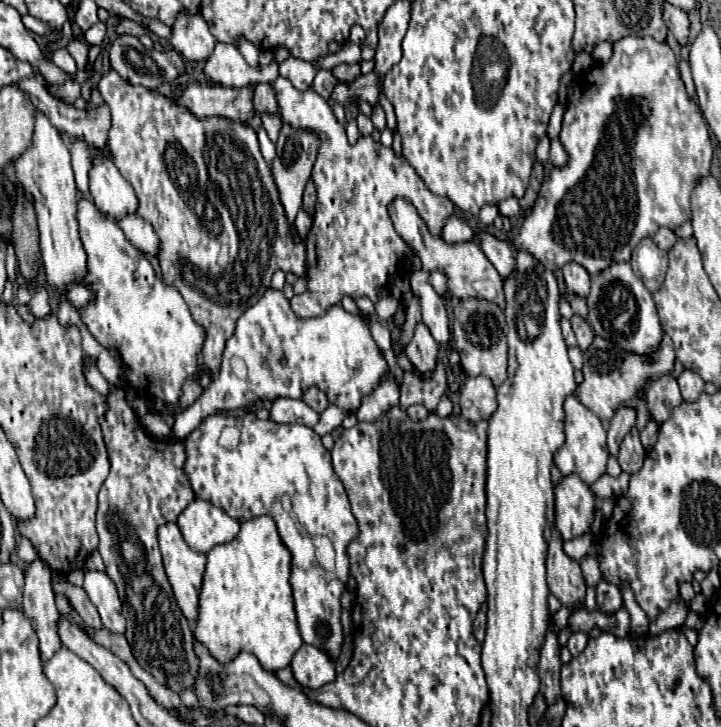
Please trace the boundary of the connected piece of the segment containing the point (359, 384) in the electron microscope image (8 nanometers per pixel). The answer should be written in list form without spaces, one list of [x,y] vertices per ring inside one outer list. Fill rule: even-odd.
[[[268,290],[258,304],[248,308],[236,324],[234,336],[226,342],[220,374],[202,392],[202,396],[186,408],[174,422],[174,438],[184,440],[208,416],[244,408],[260,398],[302,398],[304,390],[318,386],[328,400],[346,412],[360,406],[362,396],[370,394],[378,380],[388,372],[388,364],[370,336],[368,322],[356,322],[342,306],[330,308],[318,320],[298,320],[290,312],[290,302],[282,292]],[[232,358],[240,358],[246,366],[244,378],[234,372]]]

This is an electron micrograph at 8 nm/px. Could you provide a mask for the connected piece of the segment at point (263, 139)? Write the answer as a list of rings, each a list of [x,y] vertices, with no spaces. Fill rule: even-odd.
[[[258,128],[258,130],[256,130],[256,134],[258,134],[260,152],[262,152],[264,160],[270,164],[270,160],[274,160],[274,142],[268,138],[268,134],[266,134],[266,130],[264,130],[264,128]]]

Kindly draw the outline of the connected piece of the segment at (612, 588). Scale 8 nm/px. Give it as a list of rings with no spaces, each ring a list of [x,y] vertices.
[[[600,580],[600,584],[596,586],[596,600],[598,600],[598,608],[600,610],[614,612],[614,610],[618,610],[622,606],[620,588],[616,584]]]

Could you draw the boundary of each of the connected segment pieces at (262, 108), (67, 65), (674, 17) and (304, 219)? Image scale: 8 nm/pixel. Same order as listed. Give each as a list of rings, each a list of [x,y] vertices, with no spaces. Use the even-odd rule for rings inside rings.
[[[262,82],[254,84],[252,102],[254,102],[254,110],[258,114],[262,114],[262,112],[276,114],[278,112],[278,102],[276,102],[276,96],[274,96],[274,90],[270,84],[262,84]]]
[[[66,50],[54,52],[54,54],[52,54],[52,62],[74,80],[74,76],[76,76],[76,62],[74,62],[74,58],[72,58]]]
[[[664,2],[662,4],[662,18],[664,18],[664,24],[668,26],[668,30],[676,36],[676,40],[680,44],[686,44],[688,42],[688,28],[690,28],[688,14],[684,10]]]
[[[300,210],[300,212],[298,212],[298,216],[296,216],[296,222],[294,222],[294,226],[296,226],[296,230],[298,230],[298,234],[300,234],[302,238],[308,234],[308,230],[310,230],[310,224],[312,224],[312,220],[310,220],[308,212],[306,212],[306,210]]]

